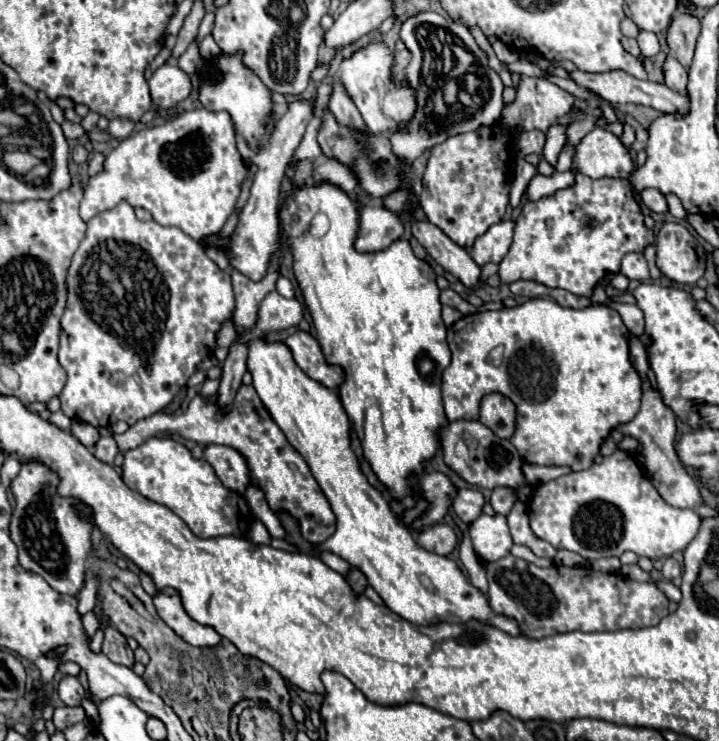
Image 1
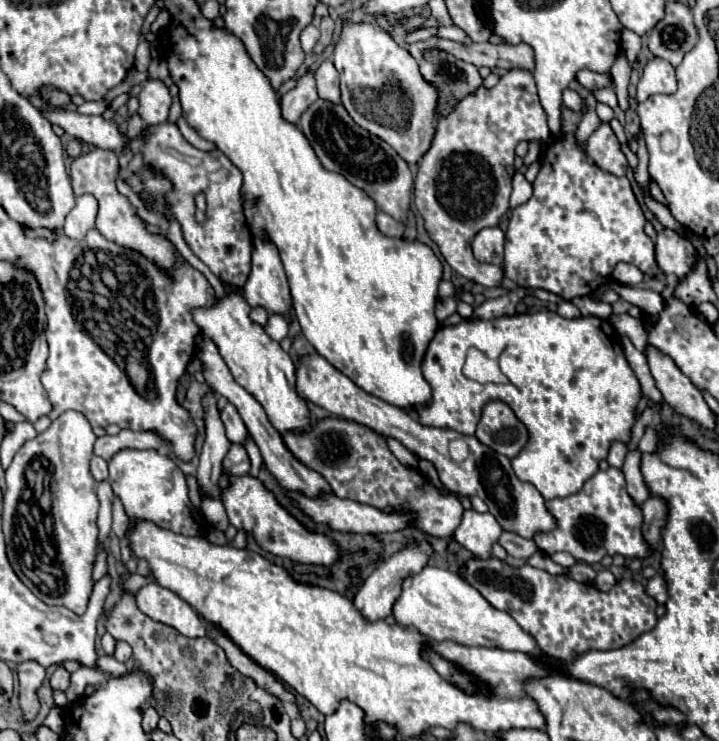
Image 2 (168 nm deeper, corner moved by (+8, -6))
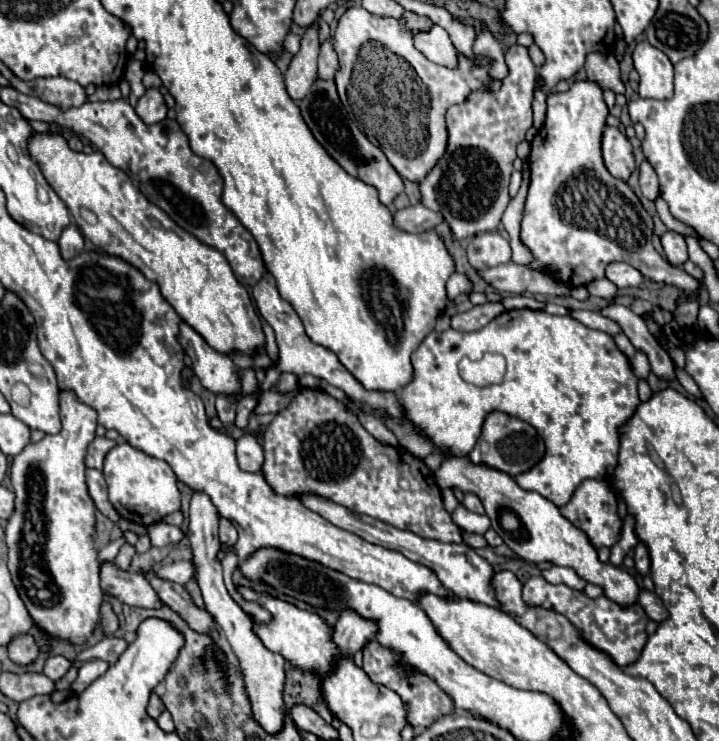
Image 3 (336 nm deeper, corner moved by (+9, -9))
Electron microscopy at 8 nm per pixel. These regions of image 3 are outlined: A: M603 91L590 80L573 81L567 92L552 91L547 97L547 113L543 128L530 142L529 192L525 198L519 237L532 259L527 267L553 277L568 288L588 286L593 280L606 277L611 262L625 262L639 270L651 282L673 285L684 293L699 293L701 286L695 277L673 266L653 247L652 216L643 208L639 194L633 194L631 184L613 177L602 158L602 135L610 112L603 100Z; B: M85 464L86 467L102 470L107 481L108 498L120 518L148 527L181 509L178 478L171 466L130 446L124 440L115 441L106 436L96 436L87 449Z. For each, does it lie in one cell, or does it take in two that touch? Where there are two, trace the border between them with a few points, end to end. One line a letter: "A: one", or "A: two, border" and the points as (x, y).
A: one
B: two, border (119, 441), (104, 456), (102, 469)

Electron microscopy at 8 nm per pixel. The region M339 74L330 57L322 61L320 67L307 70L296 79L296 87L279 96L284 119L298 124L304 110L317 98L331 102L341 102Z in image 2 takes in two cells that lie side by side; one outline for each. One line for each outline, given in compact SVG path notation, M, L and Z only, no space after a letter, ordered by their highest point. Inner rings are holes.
M327 56L326 61L322 61L320 67L316 65L314 70L319 98L331 102L341 102L339 74L330 57Z
M307 70L296 79L296 87L279 96L284 119L298 124L304 110L319 98L315 80L315 70Z

